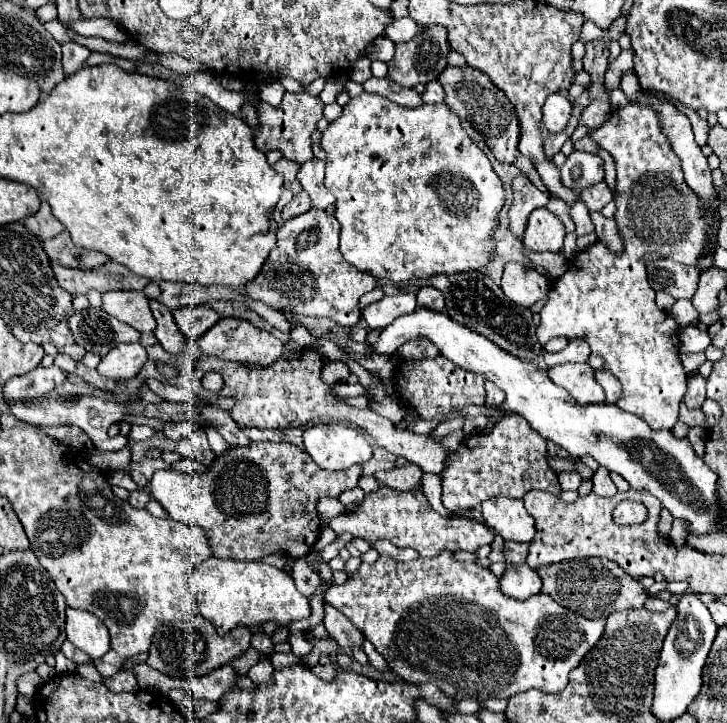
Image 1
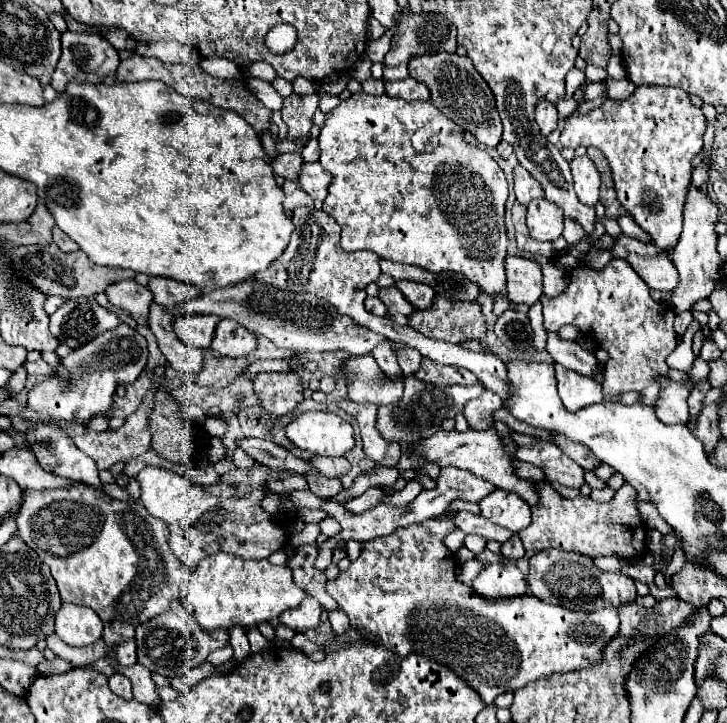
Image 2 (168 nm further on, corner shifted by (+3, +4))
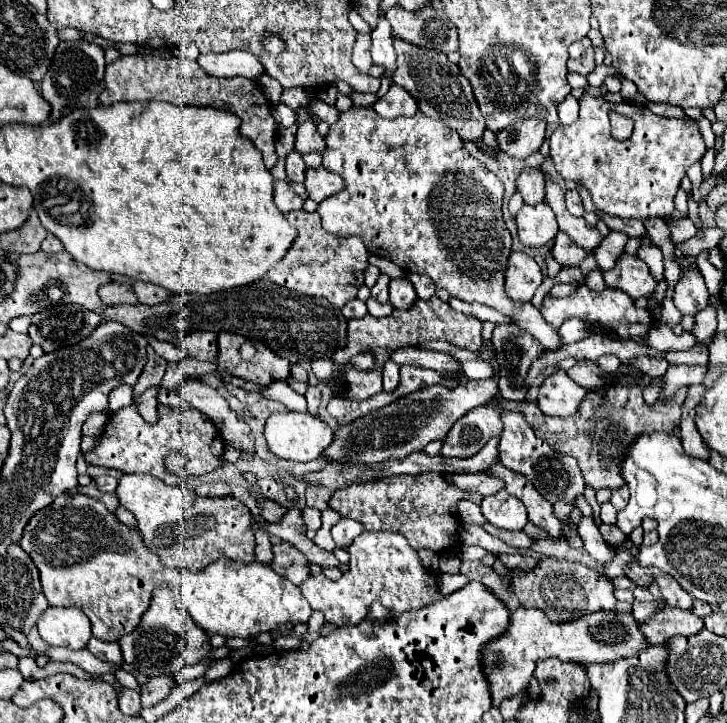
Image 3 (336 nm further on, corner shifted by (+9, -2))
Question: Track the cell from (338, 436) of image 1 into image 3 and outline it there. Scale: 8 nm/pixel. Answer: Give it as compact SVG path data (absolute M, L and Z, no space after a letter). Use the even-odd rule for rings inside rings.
M286 411L286 413L274 413L266 421L266 441L270 451L276 457L292 459L292 461L312 461L318 459L334 441L334 431L320 421L318 417L310 413L298 413L298 411Z

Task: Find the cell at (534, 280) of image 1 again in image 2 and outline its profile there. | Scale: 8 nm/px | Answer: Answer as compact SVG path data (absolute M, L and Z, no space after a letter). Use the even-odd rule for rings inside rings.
M506 257L508 297L514 303L534 305L542 295L542 265L526 257Z

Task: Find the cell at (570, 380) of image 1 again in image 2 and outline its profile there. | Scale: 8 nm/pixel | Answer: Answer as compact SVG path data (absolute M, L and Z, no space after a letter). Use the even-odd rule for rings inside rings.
M556 365L558 379L558 395L566 407L566 411L580 411L586 405L594 405L602 399L602 385L586 375L578 375L562 365Z

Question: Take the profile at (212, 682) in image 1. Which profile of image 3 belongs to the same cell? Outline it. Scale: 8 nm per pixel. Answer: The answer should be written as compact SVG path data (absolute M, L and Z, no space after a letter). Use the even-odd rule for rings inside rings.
M150 677L148 683L142 687L142 707L152 707L166 699L176 689L176 679L170 677Z

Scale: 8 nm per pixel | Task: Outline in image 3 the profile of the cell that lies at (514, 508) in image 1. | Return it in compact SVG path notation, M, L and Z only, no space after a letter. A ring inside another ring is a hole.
M504 489L496 495L484 497L480 507L482 507L482 515L486 517L486 521L492 523L494 527L508 529L508 531L520 531L528 523L524 505L516 497L508 495Z

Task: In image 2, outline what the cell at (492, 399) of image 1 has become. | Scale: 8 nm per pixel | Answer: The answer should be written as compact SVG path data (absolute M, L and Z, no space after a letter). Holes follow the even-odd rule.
M486 389L478 399L466 403L464 407L464 417L470 425L470 429L488 429L494 425L494 411L502 407L502 399Z

